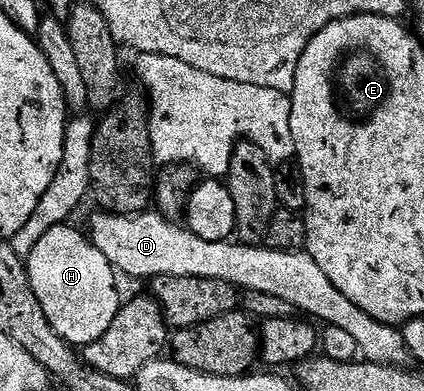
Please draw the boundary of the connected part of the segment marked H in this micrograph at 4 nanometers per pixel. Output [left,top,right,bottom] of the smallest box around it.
[24,223,120,347]

